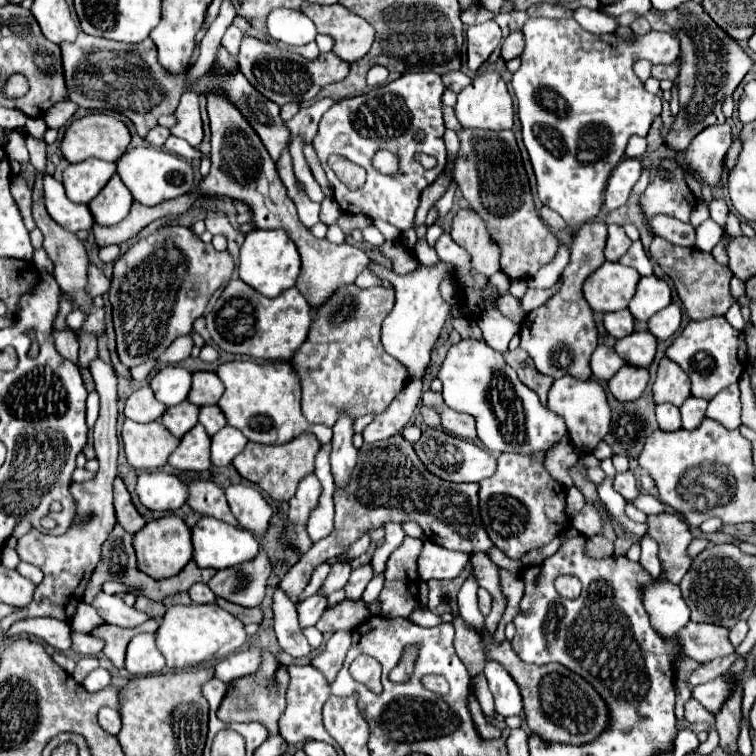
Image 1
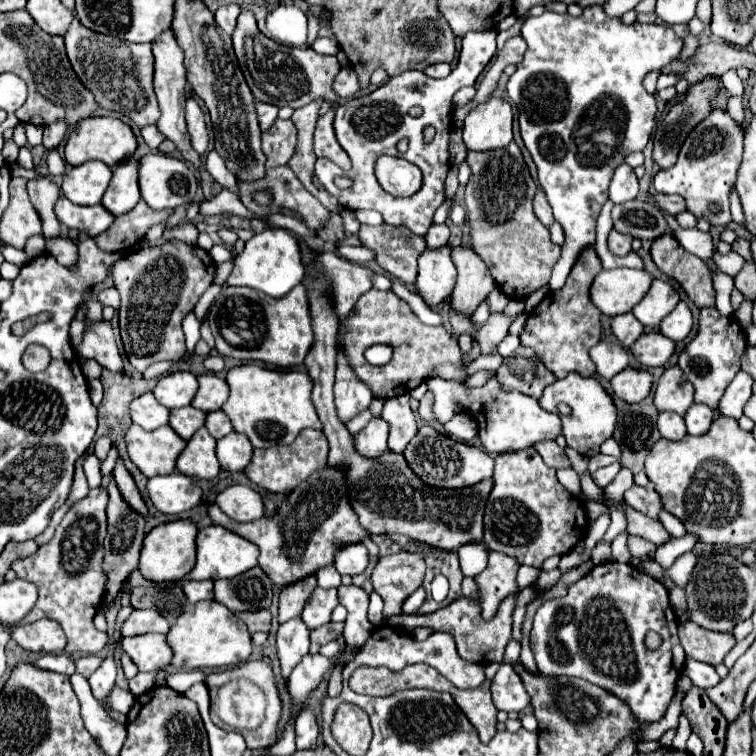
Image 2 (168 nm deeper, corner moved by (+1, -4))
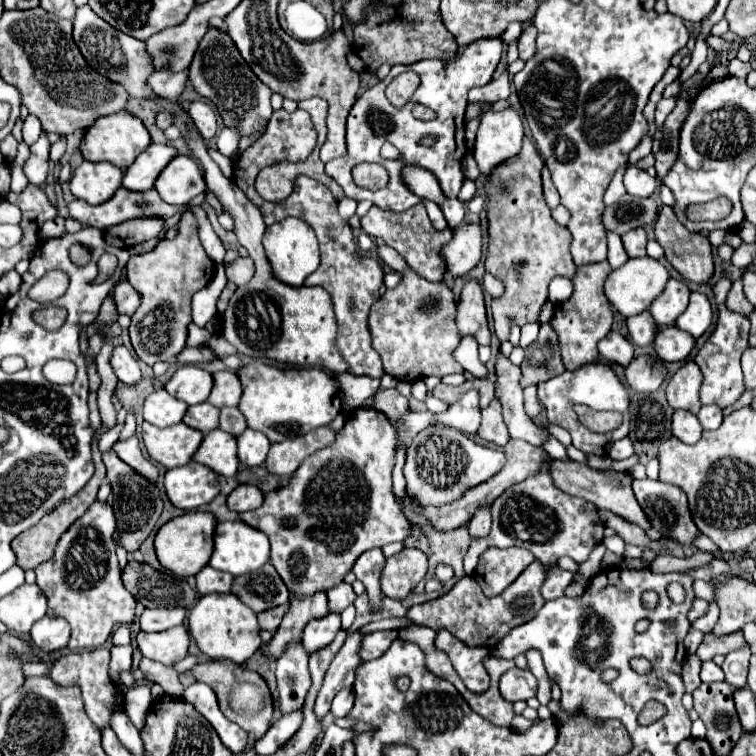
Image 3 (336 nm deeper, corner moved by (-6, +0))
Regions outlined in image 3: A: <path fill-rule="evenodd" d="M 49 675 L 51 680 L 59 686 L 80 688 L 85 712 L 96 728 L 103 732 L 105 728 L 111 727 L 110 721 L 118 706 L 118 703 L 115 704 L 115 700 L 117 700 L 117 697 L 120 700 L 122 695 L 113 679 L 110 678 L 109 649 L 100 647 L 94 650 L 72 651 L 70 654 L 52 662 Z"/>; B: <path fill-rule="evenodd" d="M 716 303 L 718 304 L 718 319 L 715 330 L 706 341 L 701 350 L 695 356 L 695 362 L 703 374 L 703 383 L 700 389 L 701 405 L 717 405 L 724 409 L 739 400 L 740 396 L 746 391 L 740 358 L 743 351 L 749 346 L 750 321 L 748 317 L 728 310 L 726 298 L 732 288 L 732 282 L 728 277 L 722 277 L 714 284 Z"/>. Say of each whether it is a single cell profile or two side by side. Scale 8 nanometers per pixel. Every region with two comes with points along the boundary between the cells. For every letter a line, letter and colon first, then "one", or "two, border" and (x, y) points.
A: one
B: one

